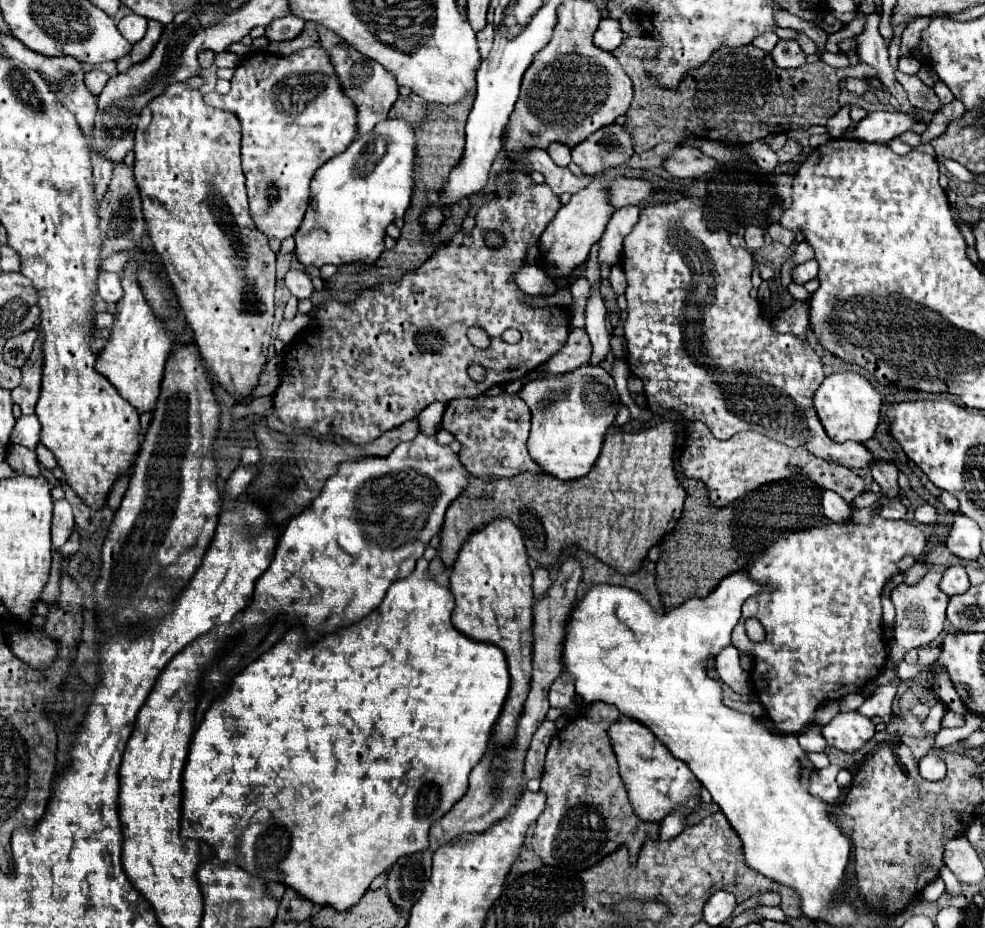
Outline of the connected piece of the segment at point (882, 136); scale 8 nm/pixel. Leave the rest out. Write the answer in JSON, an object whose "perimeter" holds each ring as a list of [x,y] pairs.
{"perimeter":[[[875,111],[855,125],[851,137],[869,143],[889,143],[913,125],[917,125],[917,119],[905,111]]]}

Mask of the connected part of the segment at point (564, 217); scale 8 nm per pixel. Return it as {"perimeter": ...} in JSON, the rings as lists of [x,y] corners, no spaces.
{"perimeter":[[[621,165],[621,167],[605,169],[597,175],[593,175],[591,183],[585,189],[581,189],[579,193],[575,193],[571,197],[571,201],[559,209],[555,219],[543,231],[543,235],[539,239],[539,249],[545,255],[547,263],[555,267],[559,277],[571,275],[571,271],[587,259],[589,249],[601,239],[607,223],[611,221],[611,217],[615,213],[615,207],[611,205],[609,181],[611,181],[611,177],[627,177],[627,173],[635,173],[635,169],[629,165]]]}

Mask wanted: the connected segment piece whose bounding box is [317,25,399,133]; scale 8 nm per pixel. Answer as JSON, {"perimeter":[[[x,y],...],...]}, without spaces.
{"perimeter":[[[317,25],[317,33],[319,33],[321,47],[327,49],[327,53],[333,57],[331,61],[335,65],[335,71],[341,79],[341,85],[343,85],[345,93],[357,105],[359,133],[369,133],[379,121],[385,121],[385,117],[389,115],[389,109],[393,107],[393,103],[399,97],[399,85],[397,85],[395,77],[383,65],[379,65],[377,61],[369,61],[369,57],[365,57],[363,53],[357,53],[357,49],[353,49],[349,43],[337,41],[337,33],[333,33],[331,29],[325,29],[325,27]]]}

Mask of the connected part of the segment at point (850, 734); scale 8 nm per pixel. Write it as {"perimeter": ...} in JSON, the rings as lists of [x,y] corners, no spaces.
{"perimeter":[[[849,711],[835,715],[821,733],[831,747],[841,751],[857,751],[875,735],[875,725],[869,717]]]}

